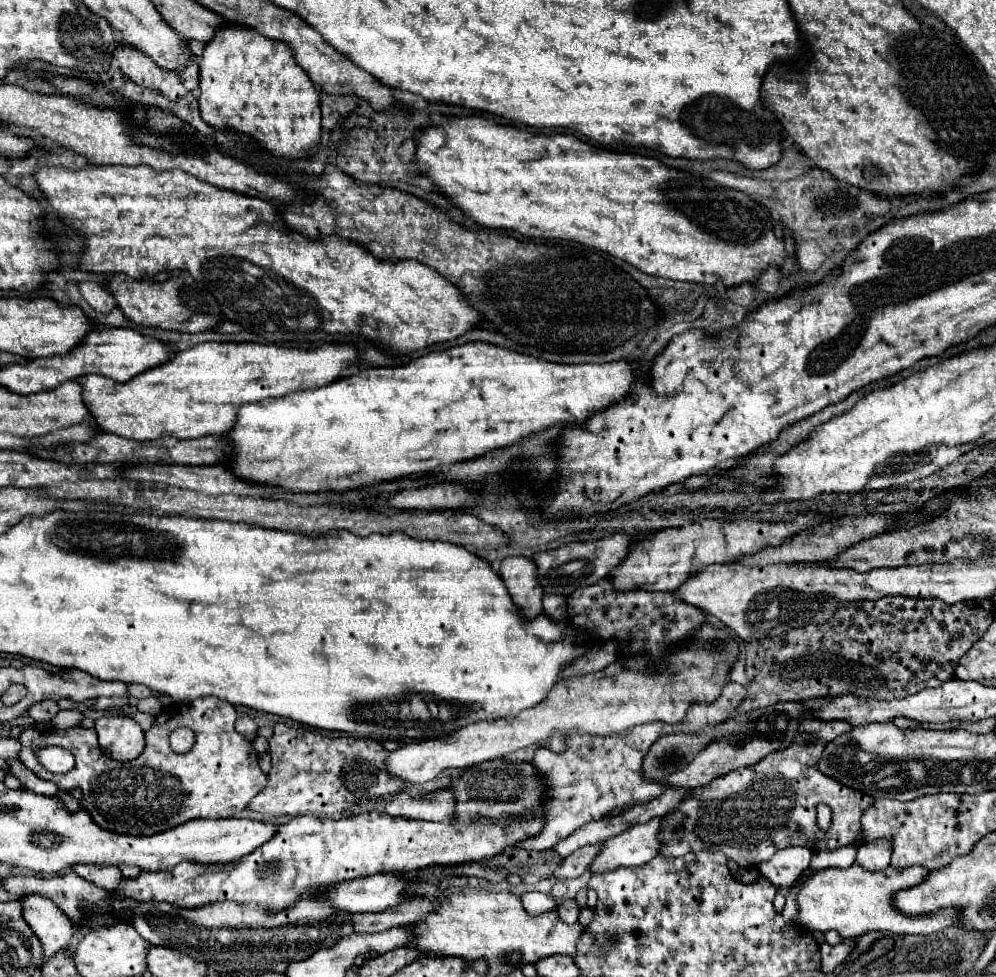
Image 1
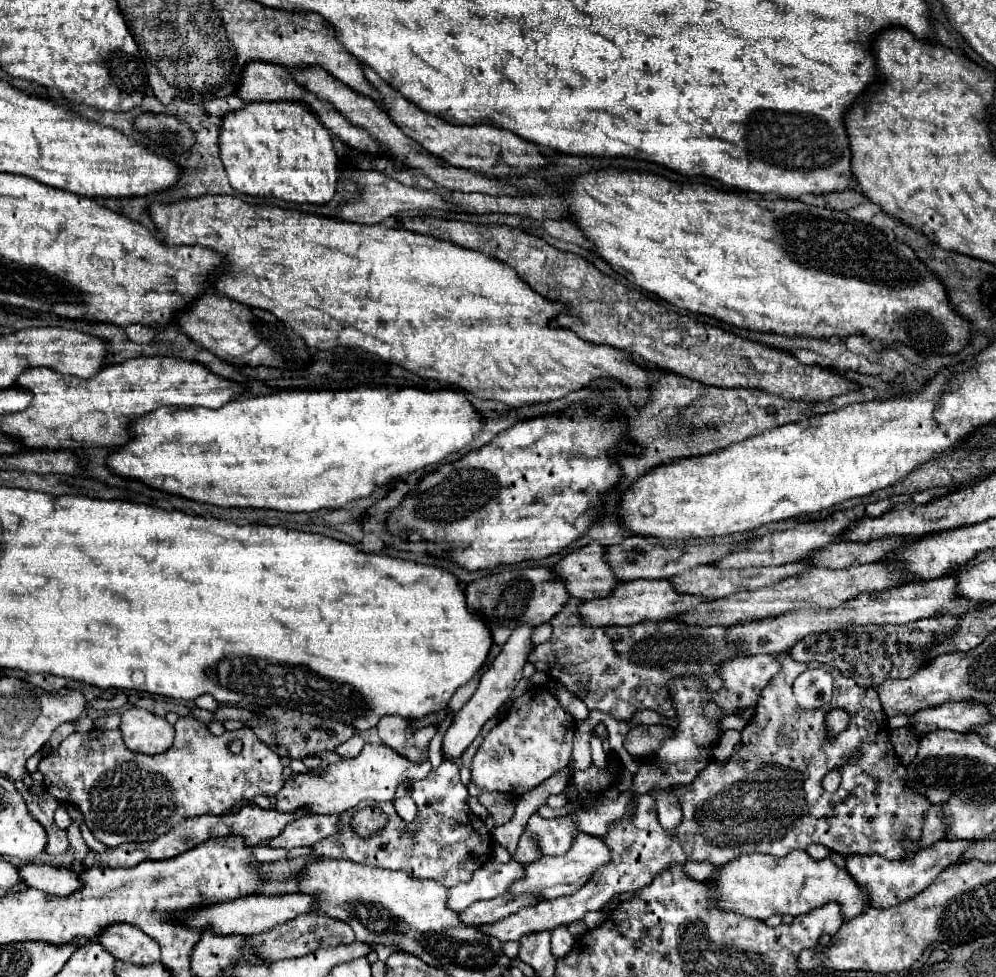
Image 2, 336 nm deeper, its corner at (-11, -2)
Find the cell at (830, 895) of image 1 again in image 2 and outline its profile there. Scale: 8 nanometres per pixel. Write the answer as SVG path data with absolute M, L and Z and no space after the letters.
M792 851L786 857L750 853L722 865L722 869L708 883L714 889L710 899L714 899L722 911L734 911L752 919L766 919L770 915L786 913L796 917L836 901L842 905L844 919L848 921L868 907L864 889L852 881L846 869L836 867L830 857L814 861L804 851Z

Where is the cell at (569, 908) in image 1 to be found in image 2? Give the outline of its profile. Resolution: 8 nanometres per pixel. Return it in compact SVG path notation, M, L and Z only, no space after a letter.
M564 925L552 929L552 953L554 953L554 959L566 957L566 953L570 953L572 945L574 945L574 939L572 939L572 935L568 933L568 929Z

